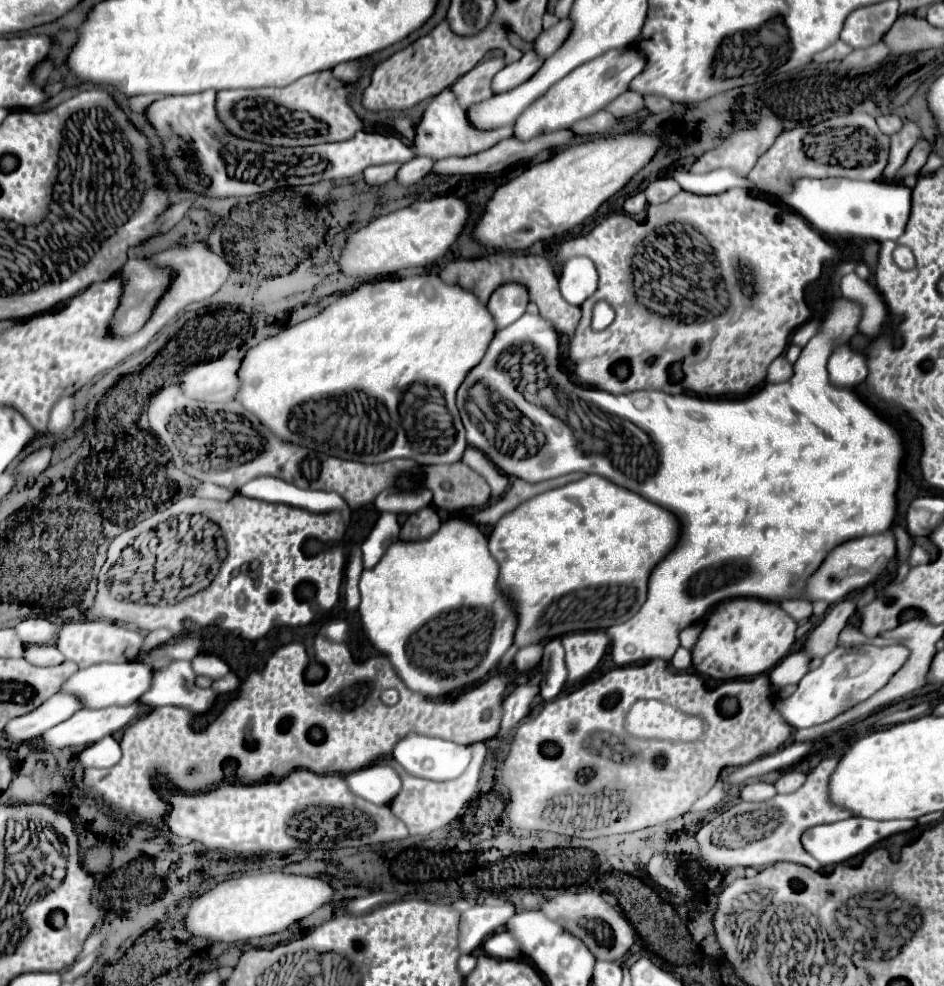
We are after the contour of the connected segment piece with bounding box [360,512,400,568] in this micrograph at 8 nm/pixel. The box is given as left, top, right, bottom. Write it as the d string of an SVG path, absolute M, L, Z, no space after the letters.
M384 512L376 526L372 528L372 532L368 534L368 538L362 542L362 562L364 568L374 568L374 564L384 556L386 548L398 540L400 534L400 524L398 518L390 512Z

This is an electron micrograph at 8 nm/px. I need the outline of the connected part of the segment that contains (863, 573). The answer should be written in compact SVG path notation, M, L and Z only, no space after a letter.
M888 530L886 534L874 534L874 536L862 536L862 538L848 540L840 544L838 548L834 548L824 560L824 564L814 572L814 576L810 576L806 584L806 594L810 596L812 602L824 600L828 604L836 604L848 594L858 592L866 588L868 584L876 582L878 576L886 570L888 562L894 558L896 558L896 540L894 540L892 530Z

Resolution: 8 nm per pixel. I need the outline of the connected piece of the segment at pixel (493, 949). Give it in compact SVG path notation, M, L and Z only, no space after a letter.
M506 930L492 934L484 942L484 950L486 950L486 954L496 956L496 958L522 958L518 940L514 940L514 936L510 936Z

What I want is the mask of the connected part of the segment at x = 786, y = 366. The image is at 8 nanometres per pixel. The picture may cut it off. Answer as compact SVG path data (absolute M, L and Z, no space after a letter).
M778 356L770 366L768 366L768 376L766 376L766 382L784 382L792 376L792 364L784 358L784 356Z

